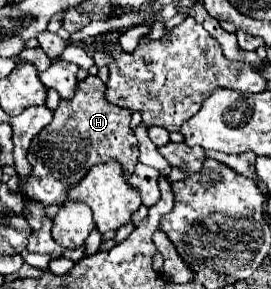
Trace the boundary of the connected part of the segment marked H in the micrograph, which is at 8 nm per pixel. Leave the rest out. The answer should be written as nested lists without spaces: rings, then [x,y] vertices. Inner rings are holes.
[[[87,76],[79,82],[73,100],[61,100],[53,120],[33,138],[29,160],[33,174],[23,188],[29,198],[43,206],[63,204],[67,200],[67,190],[95,164],[119,160],[125,174],[131,176],[139,162],[139,144],[131,134],[131,112],[107,102],[105,84],[97,76]]]

